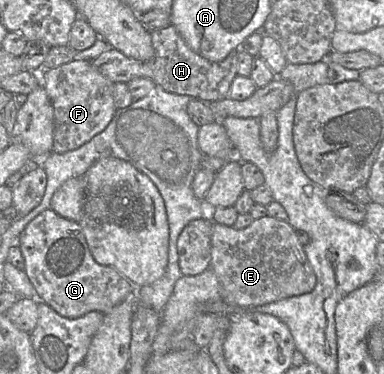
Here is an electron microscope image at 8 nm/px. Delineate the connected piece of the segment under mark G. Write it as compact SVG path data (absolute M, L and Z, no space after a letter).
M52 209L43 211L25 227L19 247L25 262L24 271L37 292L38 302L46 303L63 317L74 319L92 311L107 313L136 292L137 288L120 272L94 260L79 222L63 218Z

